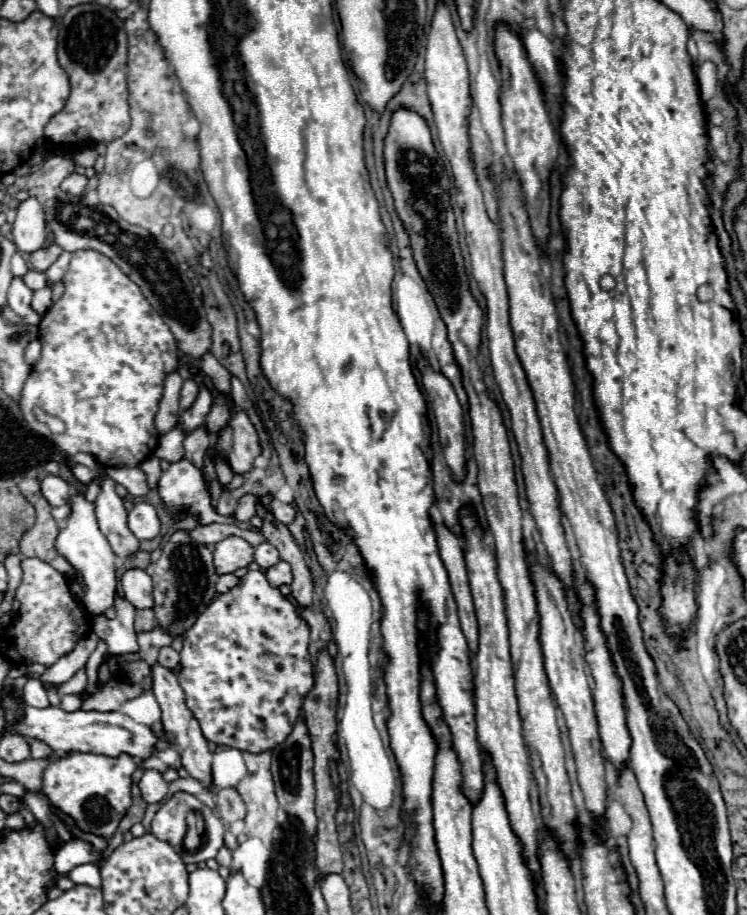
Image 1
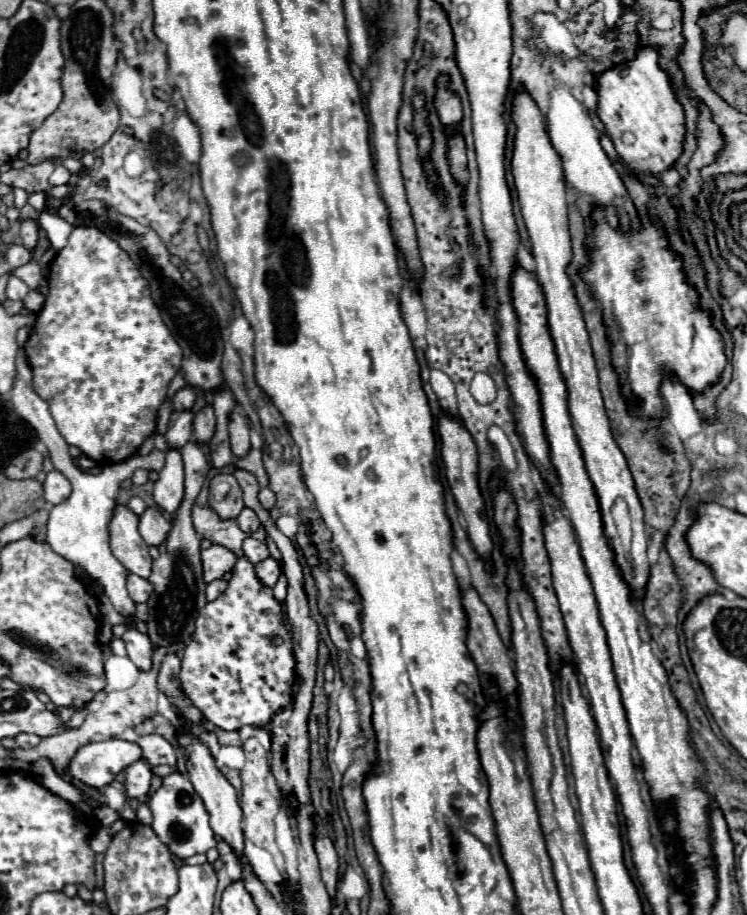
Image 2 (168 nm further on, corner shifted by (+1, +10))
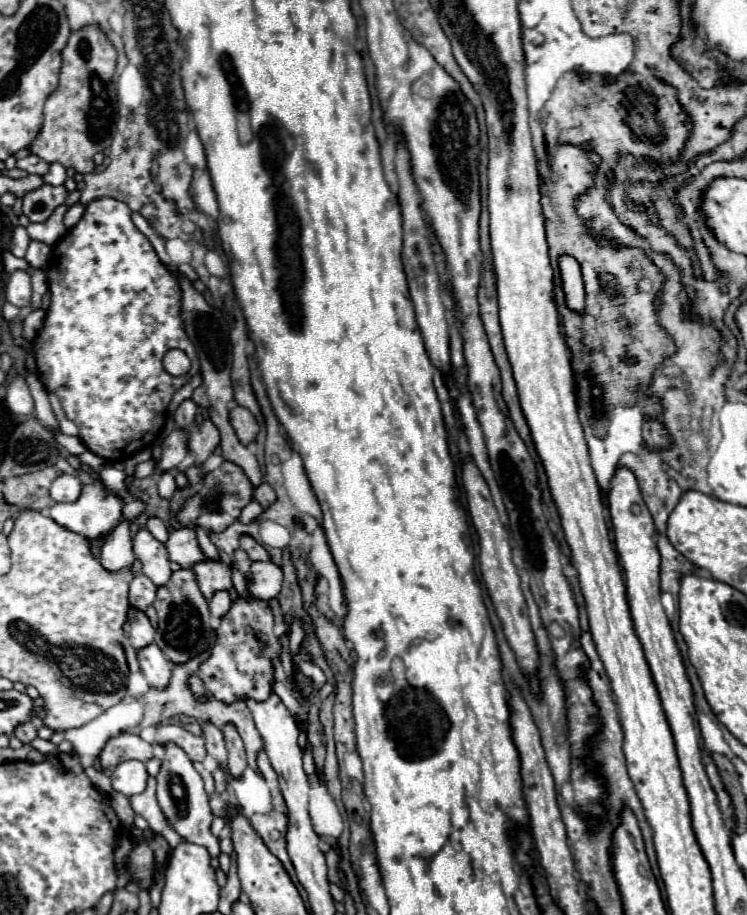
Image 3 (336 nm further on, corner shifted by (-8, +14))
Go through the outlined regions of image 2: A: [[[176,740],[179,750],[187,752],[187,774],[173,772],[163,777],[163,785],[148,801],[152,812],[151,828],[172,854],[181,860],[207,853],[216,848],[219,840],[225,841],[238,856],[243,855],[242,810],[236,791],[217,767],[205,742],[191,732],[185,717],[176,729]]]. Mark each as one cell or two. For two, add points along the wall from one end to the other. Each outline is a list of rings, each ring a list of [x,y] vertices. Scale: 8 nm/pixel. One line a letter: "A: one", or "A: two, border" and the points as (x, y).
A: two, border (186, 775), (208, 813), (210, 828), (219, 839)

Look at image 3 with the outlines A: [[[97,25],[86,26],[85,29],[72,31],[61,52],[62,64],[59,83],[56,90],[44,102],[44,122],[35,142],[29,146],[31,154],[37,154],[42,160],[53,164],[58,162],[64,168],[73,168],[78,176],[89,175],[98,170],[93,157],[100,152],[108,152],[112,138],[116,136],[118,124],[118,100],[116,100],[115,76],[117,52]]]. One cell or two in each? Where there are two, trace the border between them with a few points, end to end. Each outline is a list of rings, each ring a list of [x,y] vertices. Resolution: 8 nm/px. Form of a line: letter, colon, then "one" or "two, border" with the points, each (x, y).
A: one

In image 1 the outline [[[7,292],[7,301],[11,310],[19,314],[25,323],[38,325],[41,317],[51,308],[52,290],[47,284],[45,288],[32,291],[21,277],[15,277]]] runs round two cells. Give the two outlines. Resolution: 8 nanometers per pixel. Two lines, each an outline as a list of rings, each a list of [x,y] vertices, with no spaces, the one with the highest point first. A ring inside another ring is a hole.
[[[15,277],[10,284],[10,290],[7,292],[7,301],[11,310],[19,314],[25,323],[38,325],[40,315],[30,308],[30,302],[33,291],[24,284],[21,277]]]
[[[47,284],[45,288],[33,291],[33,296],[30,302],[30,308],[42,317],[48,308],[51,308],[53,301],[51,300],[52,290]]]

